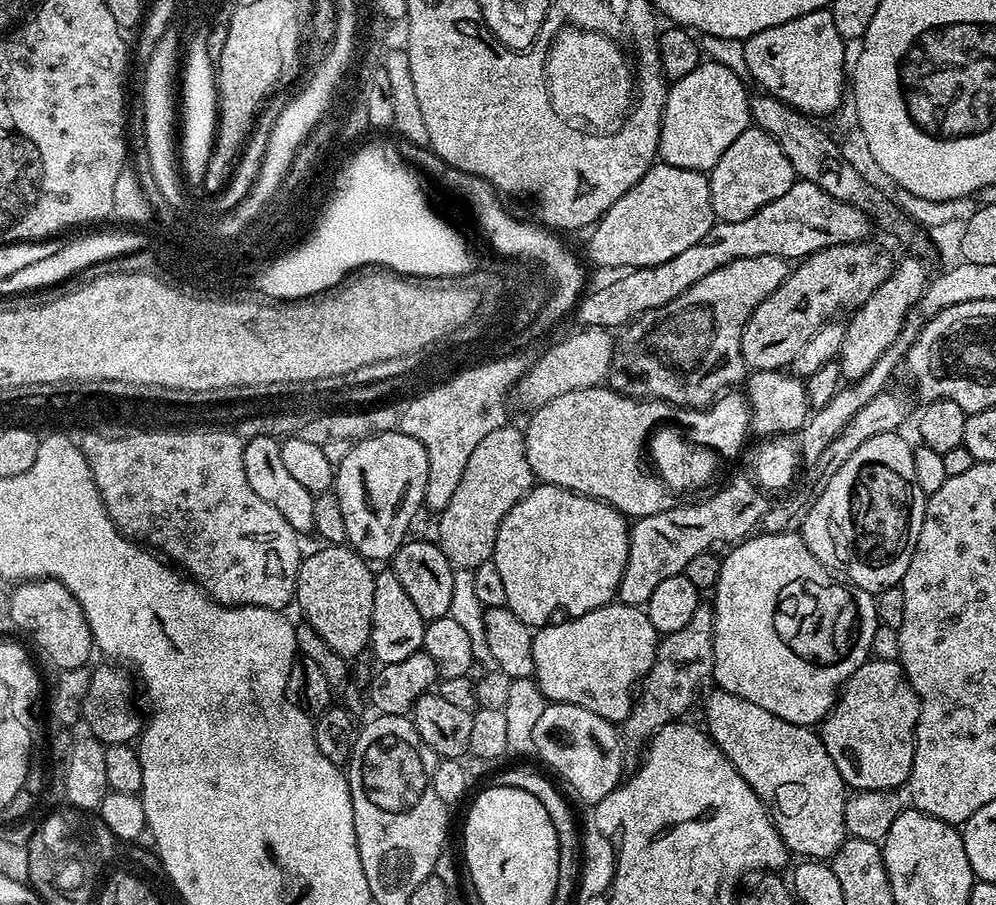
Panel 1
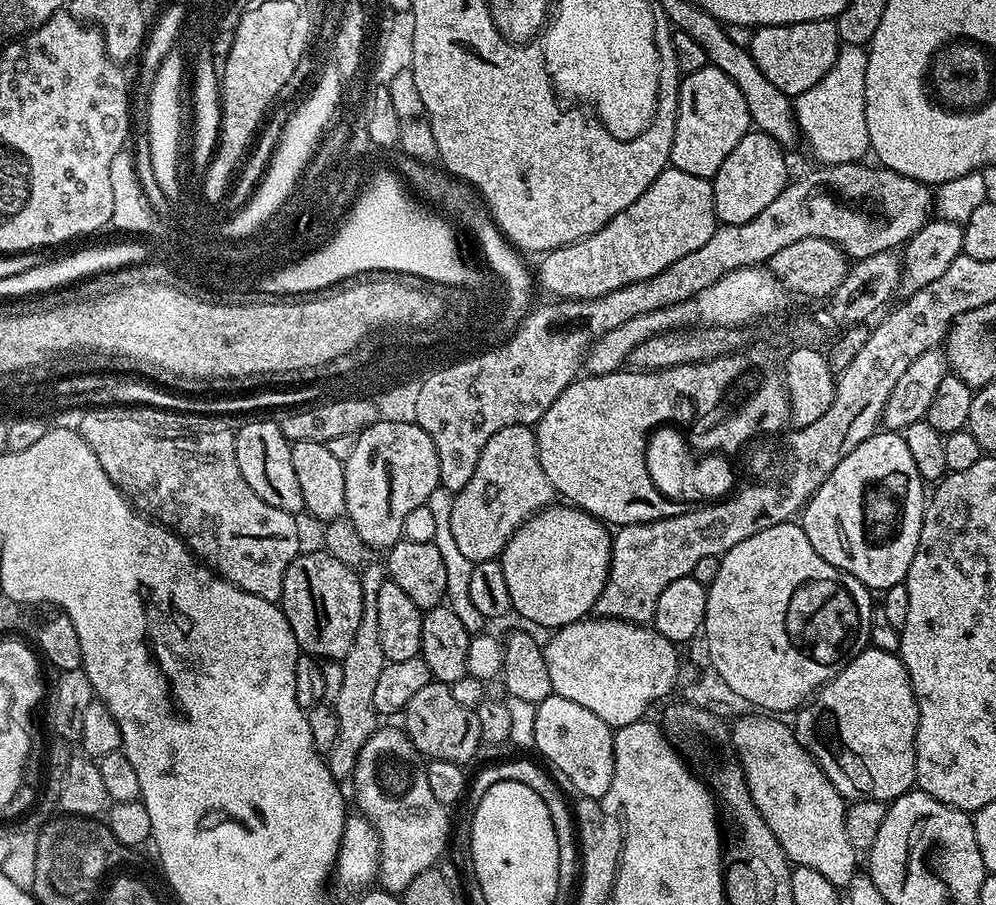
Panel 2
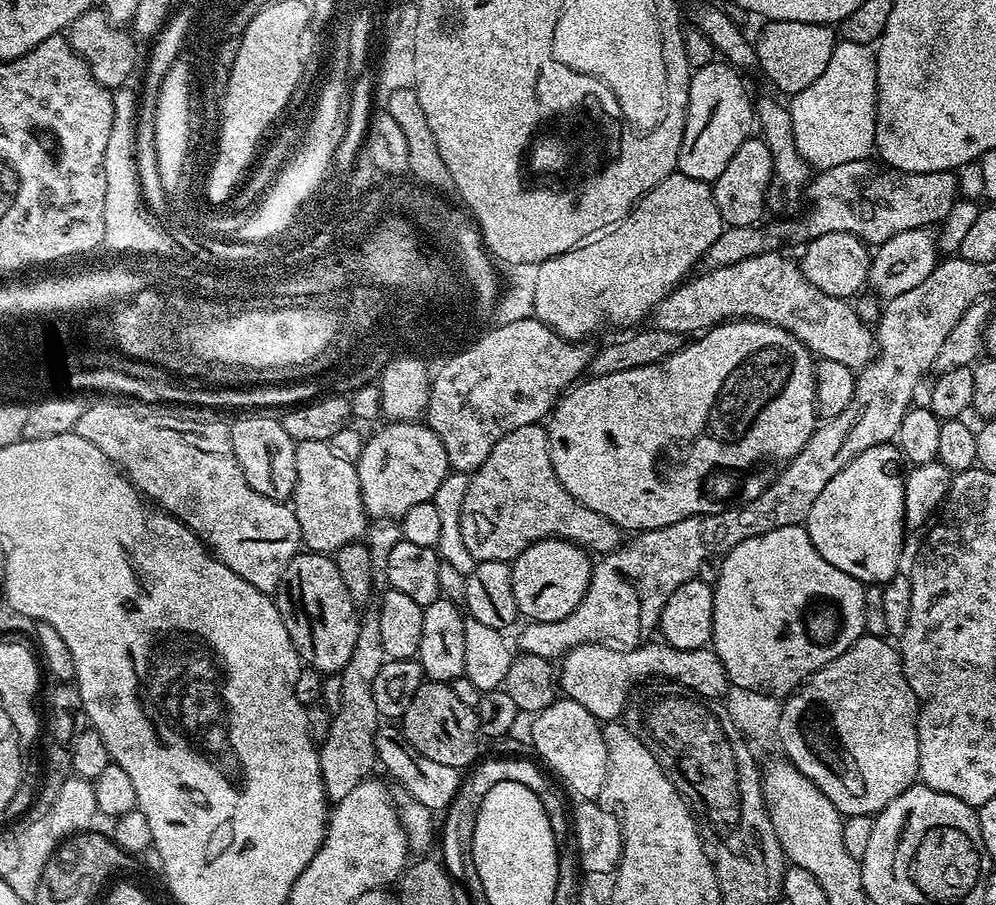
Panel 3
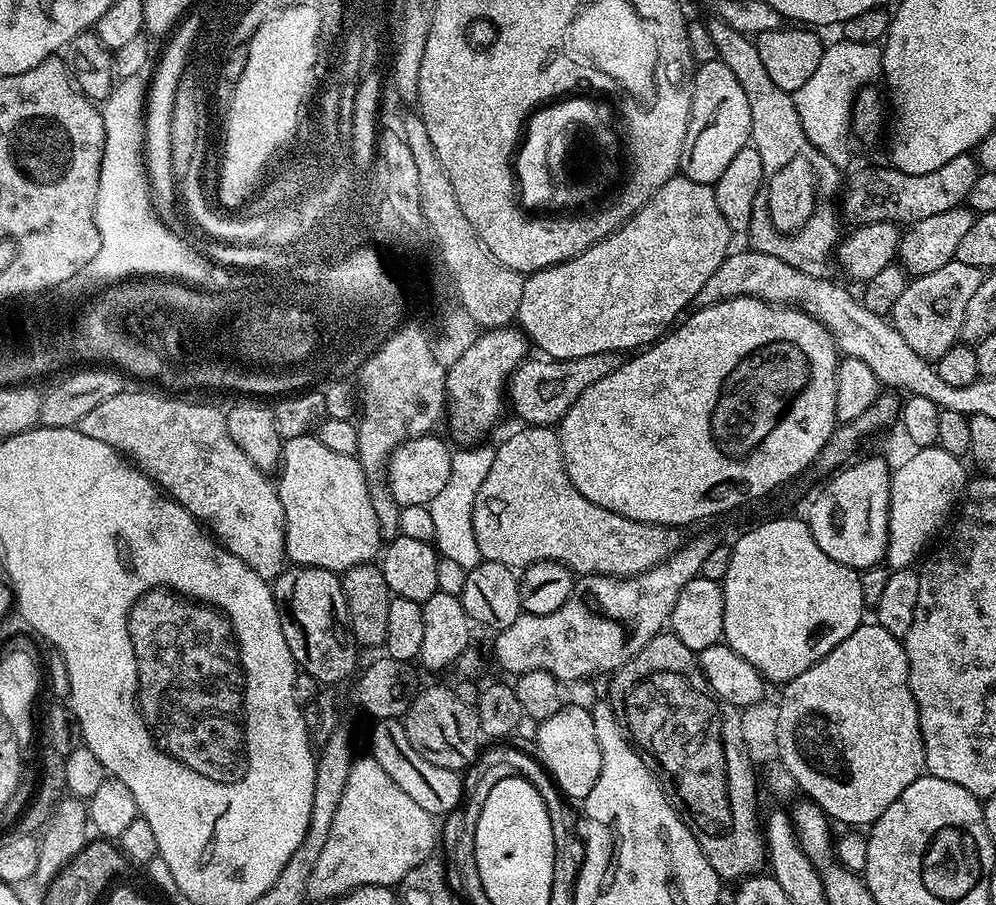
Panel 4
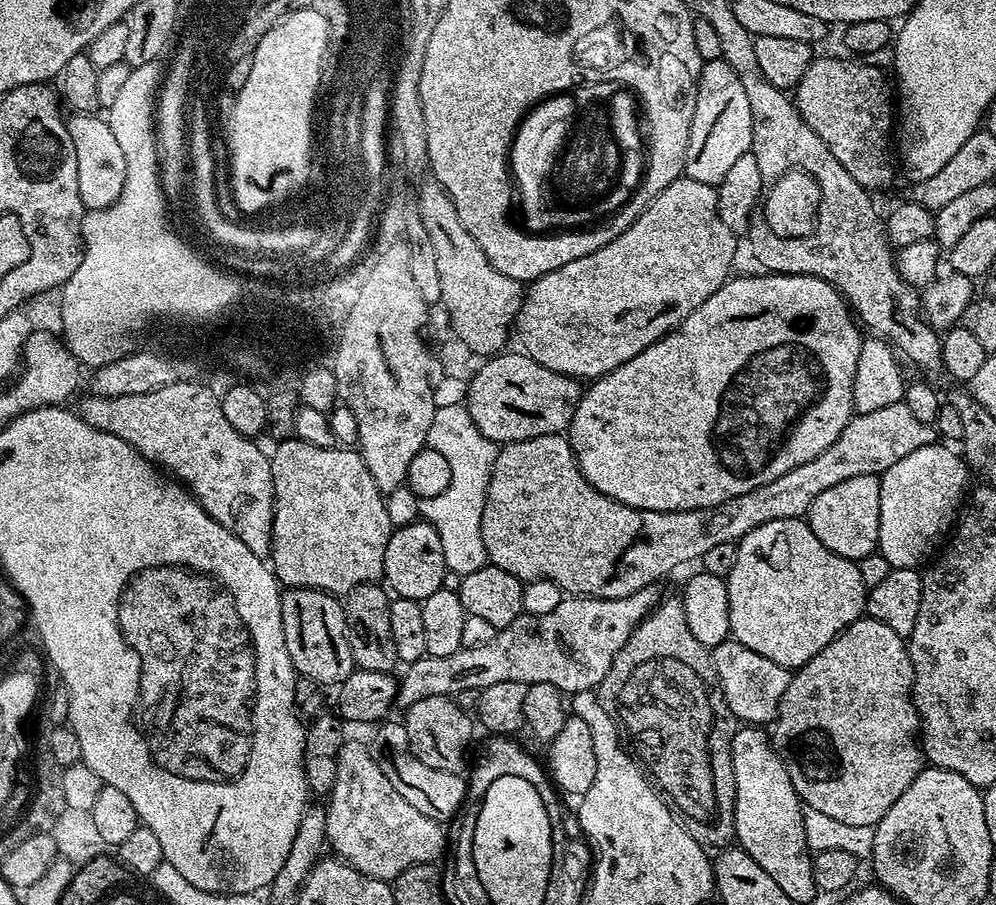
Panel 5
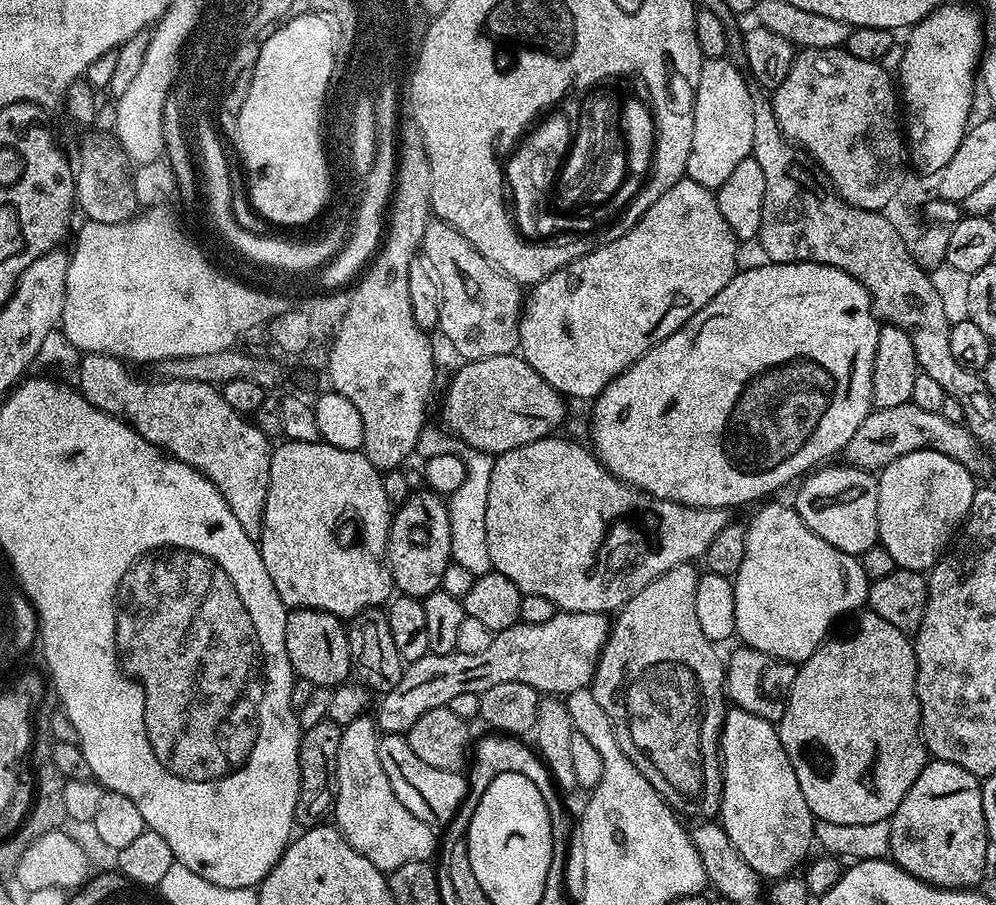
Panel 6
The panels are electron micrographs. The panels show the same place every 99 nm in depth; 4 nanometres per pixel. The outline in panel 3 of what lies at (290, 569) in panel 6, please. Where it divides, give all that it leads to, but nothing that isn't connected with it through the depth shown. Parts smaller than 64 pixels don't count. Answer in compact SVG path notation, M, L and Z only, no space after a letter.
M302 441L296 446L296 470L296 485L290 507L294 509L298 518L303 547L310 552L334 554L342 546L357 543L365 535L370 520L364 511L355 463L340 457L331 443Z

